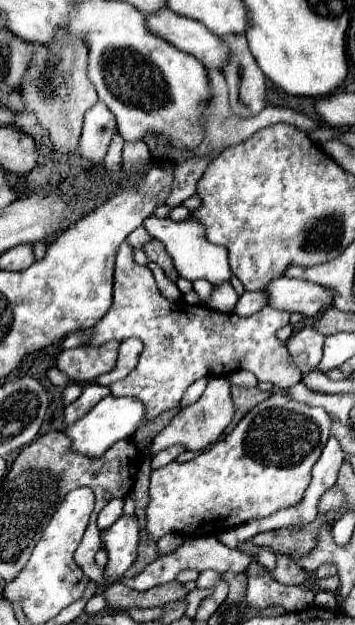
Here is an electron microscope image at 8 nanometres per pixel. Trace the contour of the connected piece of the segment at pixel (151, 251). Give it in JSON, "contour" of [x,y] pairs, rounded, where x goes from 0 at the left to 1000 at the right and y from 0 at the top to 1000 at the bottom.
{"contour":[[[428,382],[428,386],[417,386],[417,389],[406,389],[406,405],[411,405],[411,411],[423,414],[423,418],[434,418],[434,421],[445,421],[456,430],[462,430],[462,437],[473,440],[473,446],[485,450],[485,453],[496,453],[507,443],[501,443],[501,437],[496,437],[496,430],[490,430],[490,421],[485,421],[485,414],[479,414],[479,408],[468,405],[468,398],[462,398],[462,392],[445,386],[445,382]]]}

